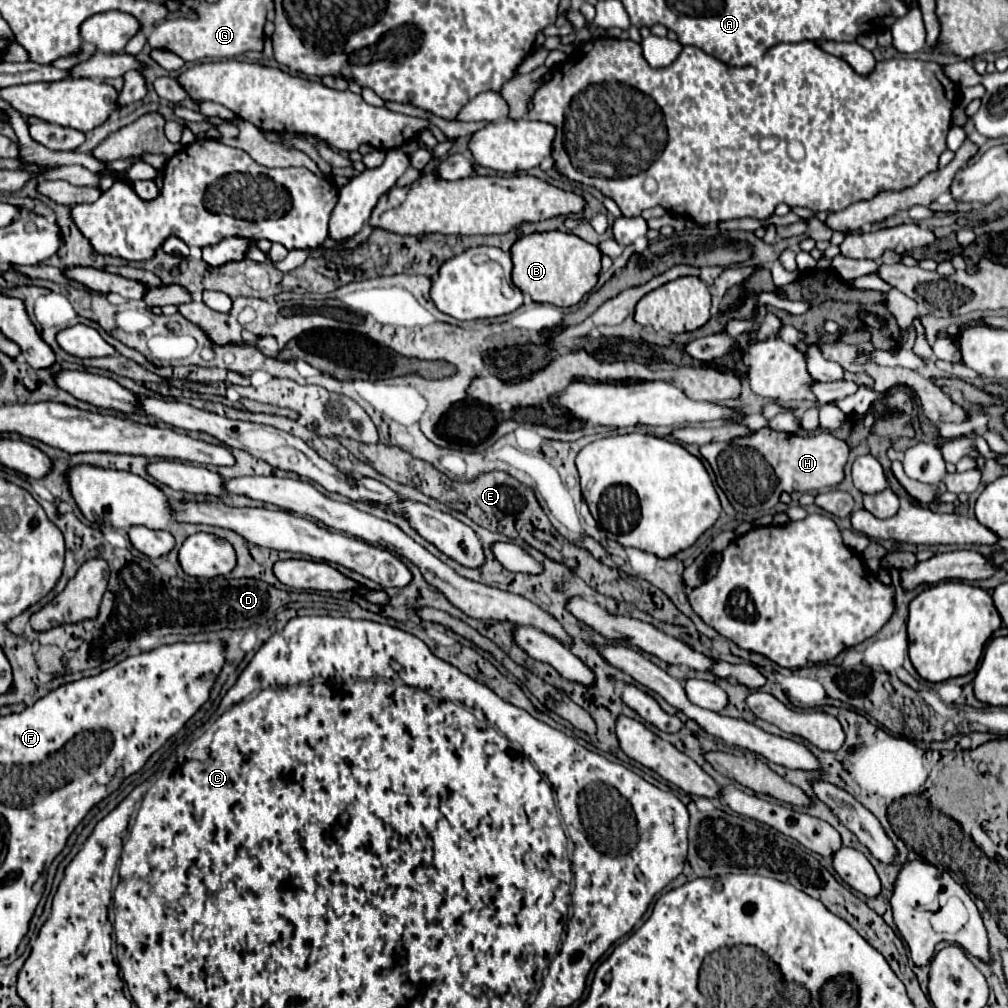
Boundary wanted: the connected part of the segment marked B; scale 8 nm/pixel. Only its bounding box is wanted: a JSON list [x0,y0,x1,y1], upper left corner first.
[511,232,601,308]

